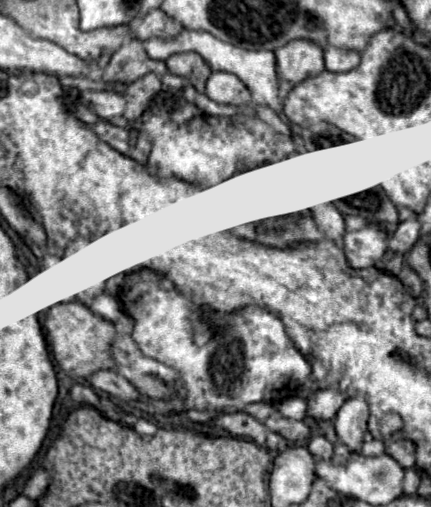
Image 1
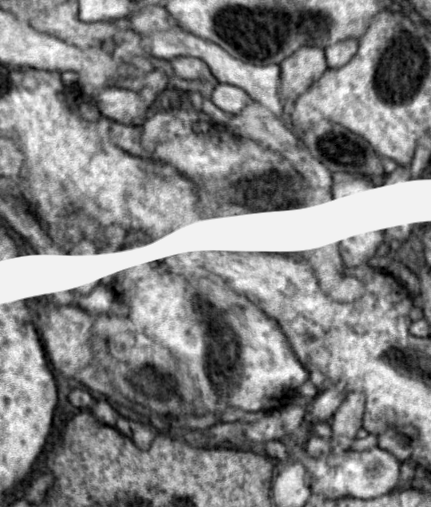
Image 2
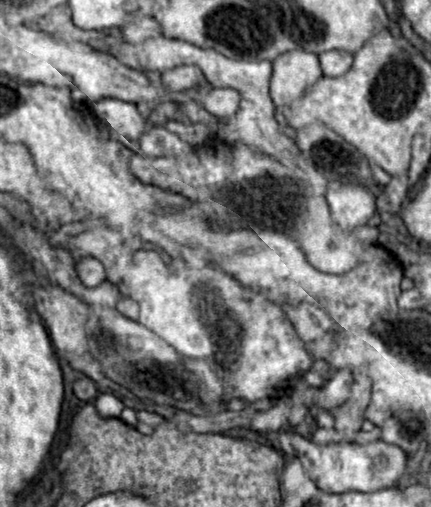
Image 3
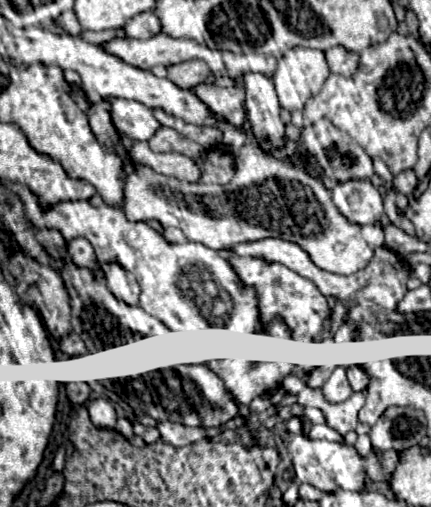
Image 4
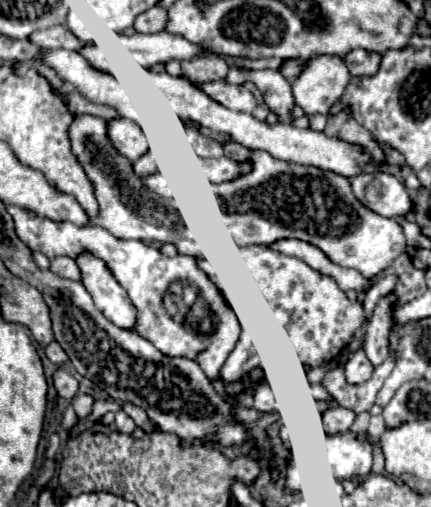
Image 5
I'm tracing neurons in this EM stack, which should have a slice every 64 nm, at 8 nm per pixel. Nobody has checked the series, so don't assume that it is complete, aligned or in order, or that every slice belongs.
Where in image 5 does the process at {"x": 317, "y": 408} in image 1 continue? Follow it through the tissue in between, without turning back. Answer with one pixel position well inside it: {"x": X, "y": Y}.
{"x": 358, "y": 370}

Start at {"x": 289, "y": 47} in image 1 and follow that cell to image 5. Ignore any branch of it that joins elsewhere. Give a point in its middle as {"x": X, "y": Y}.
{"x": 322, "y": 81}

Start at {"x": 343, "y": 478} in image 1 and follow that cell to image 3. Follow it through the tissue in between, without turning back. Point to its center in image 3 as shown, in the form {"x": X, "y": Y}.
{"x": 350, "y": 467}

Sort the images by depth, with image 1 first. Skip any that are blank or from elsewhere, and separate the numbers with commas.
1, 2, 3, 4, 5

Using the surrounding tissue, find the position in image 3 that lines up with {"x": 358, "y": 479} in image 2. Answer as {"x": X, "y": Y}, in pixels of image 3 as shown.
{"x": 363, "y": 473}

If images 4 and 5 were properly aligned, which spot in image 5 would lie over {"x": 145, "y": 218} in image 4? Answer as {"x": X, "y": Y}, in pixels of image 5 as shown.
{"x": 130, "y": 240}

